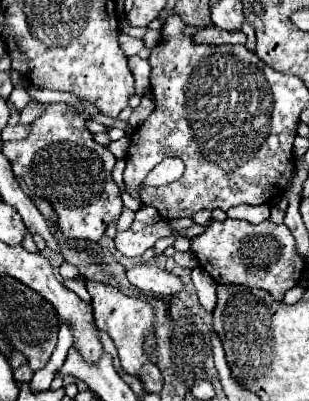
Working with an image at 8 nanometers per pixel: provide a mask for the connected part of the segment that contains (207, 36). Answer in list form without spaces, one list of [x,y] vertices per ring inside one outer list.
[[[212,27],[212,29],[200,29],[196,35],[194,35],[194,41],[198,43],[212,43],[212,45],[222,45],[222,43],[246,43],[246,35],[242,31],[234,31],[234,33],[228,33],[224,29],[218,29],[218,27]]]

